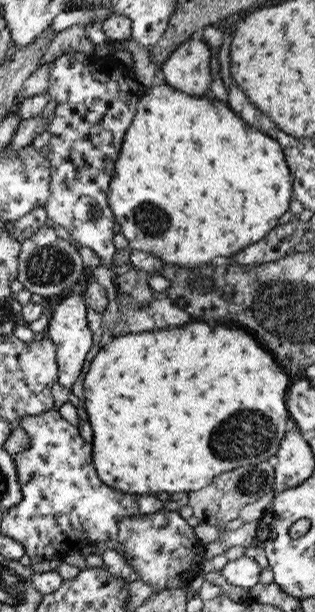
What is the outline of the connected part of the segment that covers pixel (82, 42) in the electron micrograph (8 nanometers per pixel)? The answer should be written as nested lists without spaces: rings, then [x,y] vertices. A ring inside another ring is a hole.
[[[73,25],[58,32],[49,47],[44,50],[40,66],[50,63],[66,52],[79,51],[92,54],[95,44],[86,36],[84,25]]]

